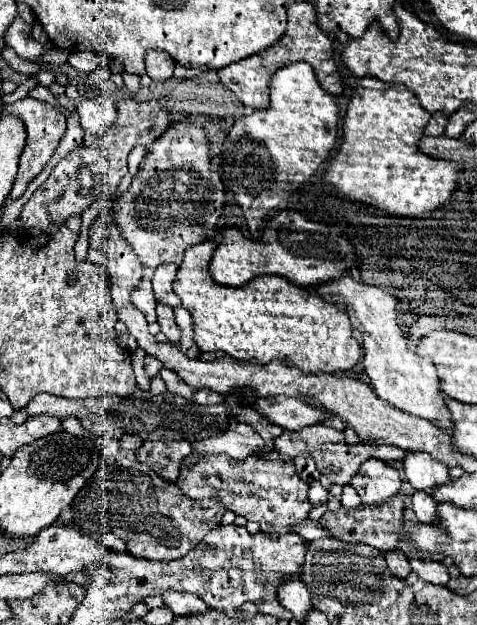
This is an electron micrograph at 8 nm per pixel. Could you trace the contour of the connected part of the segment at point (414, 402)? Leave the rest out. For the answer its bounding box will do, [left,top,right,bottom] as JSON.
[313,275,453,431]

